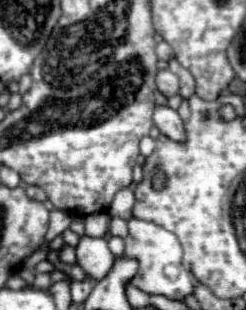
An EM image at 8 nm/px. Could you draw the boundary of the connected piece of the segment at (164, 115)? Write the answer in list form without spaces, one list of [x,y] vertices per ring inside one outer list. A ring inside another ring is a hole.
[[[156,106],[154,108],[154,124],[168,138],[172,138],[176,142],[184,142],[186,140],[184,126],[182,126],[182,118],[170,106]]]

